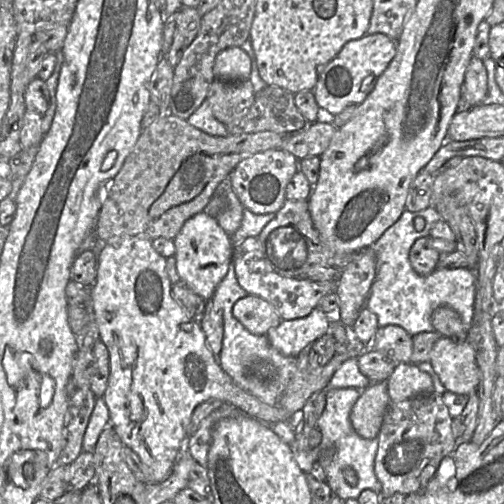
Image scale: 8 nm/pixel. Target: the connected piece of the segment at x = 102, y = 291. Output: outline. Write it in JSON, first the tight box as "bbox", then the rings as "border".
{"bbox":[88,238,296,483],"border":[[[125,238],[119,244],[105,244],[97,254],[96,278],[88,289],[100,340],[110,355],[108,386],[103,396],[109,410],[110,425],[123,444],[133,450],[146,466],[150,483],[161,483],[171,475],[193,411],[209,399],[230,404],[270,428],[276,422],[290,422],[296,418],[279,405],[270,406],[246,392],[225,373],[209,348],[199,322],[191,319],[174,299],[166,260],[147,238]]]}

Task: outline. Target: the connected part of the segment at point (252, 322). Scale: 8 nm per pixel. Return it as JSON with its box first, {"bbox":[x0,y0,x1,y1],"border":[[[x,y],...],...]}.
{"bbox":[232,294,282,336],"border":[[[253,294],[239,299],[232,312],[246,329],[256,335],[266,336],[269,329],[277,327],[282,321],[272,304]]]}

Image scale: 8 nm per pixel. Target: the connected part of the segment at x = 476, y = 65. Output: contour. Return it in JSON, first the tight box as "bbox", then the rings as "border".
{"bbox":[462,57,488,107],"border":[[[472,57],[462,86],[462,103],[475,107],[485,102],[488,93],[488,75],[483,61]]]}

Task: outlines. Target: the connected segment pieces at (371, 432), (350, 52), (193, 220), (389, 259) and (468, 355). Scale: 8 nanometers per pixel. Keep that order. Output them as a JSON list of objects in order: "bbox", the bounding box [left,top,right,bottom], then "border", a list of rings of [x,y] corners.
[{"bbox":[349,381,390,439],"border":[[[387,381],[373,382],[361,390],[349,416],[355,432],[364,439],[377,438],[390,403]]]},{"bbox":[313,34,397,117],"border":[[[366,34],[347,42],[340,52],[324,67],[313,89],[315,100],[324,117],[334,117],[350,105],[361,104],[374,89],[378,78],[397,53],[397,41],[388,36]]]},{"bbox":[173,211,233,301],"border":[[[203,211],[188,219],[173,241],[175,245],[176,269],[180,279],[205,301],[211,299],[216,287],[226,276],[229,264],[233,262],[233,245],[230,235],[220,227],[215,218]]]},{"bbox":[363,210,477,336],"border":[[[404,210],[400,218],[370,247],[376,254],[376,276],[363,308],[377,316],[380,327],[396,325],[414,336],[422,332],[433,332],[432,312],[446,305],[460,315],[464,327],[469,330],[473,323],[477,291],[476,269],[437,267],[427,276],[416,273],[409,260],[410,249],[419,237],[418,232],[422,231],[414,226],[416,214]]]},{"bbox":[429,336,481,396],"border":[[[441,336],[430,351],[429,362],[446,391],[465,396],[477,392],[481,373],[467,340]]]}]

